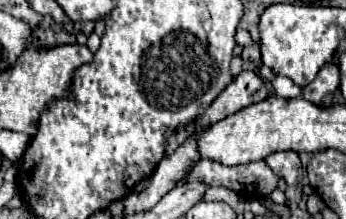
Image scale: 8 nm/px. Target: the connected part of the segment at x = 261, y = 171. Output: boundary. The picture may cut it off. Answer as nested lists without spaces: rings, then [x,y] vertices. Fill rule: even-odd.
[[[202,158],[192,168],[188,180],[192,178],[204,178],[208,186],[224,186],[234,192],[238,192],[242,198],[266,198],[276,186],[278,178],[268,170],[268,164],[264,160],[250,162],[250,164],[238,164],[238,166],[224,166],[216,160]]]

